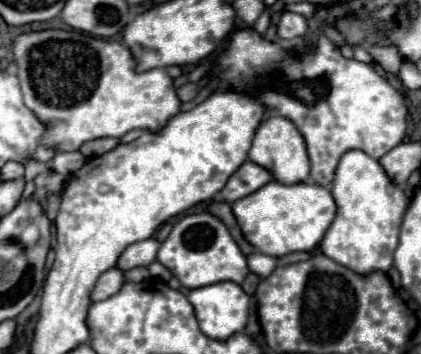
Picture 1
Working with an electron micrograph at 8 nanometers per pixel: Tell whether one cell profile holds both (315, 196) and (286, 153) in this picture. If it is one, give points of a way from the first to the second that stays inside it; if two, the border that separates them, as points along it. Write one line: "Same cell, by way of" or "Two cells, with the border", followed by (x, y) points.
Two cells, with the border (272, 180), (278, 180), (279, 183), (284, 184), (297, 184), (309, 182)

